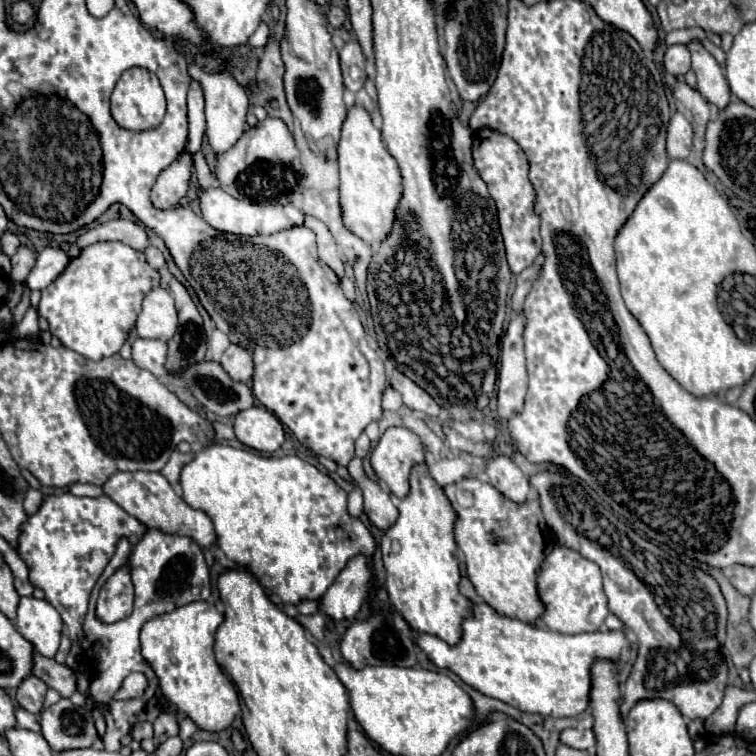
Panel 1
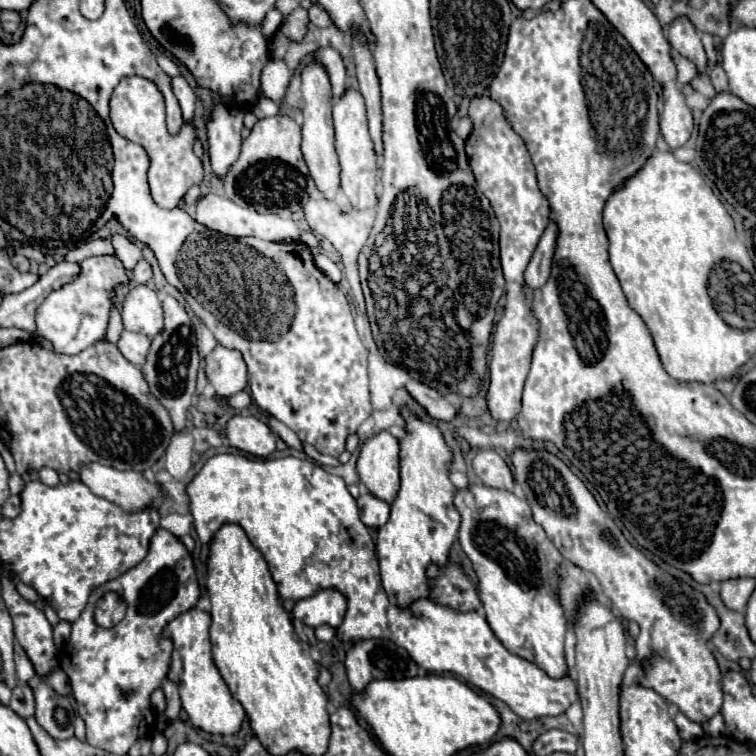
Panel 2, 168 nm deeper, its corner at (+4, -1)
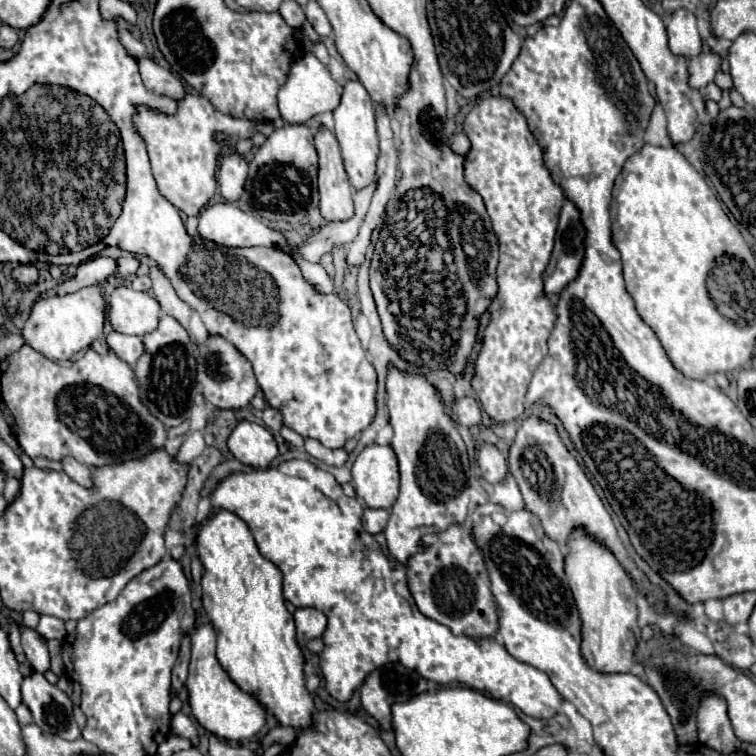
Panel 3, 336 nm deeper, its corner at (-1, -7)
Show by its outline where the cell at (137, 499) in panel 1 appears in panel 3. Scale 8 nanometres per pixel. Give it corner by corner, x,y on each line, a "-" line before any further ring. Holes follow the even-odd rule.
64,457
60,463
62,463
62,467
64,467
64,473
66,473
72,481
76,481
76,483
80,483
80,485
84,485
84,487
90,487
90,485
92,485
92,469
90,469
90,467
78,463
74,457

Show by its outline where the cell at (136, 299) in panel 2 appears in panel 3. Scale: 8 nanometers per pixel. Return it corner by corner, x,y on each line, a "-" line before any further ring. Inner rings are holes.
118,285
106,297
108,321
114,331
126,335
144,335
156,329
160,317
158,301
142,291

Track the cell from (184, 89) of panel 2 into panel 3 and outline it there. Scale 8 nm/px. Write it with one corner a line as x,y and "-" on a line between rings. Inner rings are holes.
138,59
138,67
140,67
140,77
142,83
146,85
146,89
150,89
156,95
166,95
172,99
182,99
184,97
184,87
182,83
164,67
156,65
152,59

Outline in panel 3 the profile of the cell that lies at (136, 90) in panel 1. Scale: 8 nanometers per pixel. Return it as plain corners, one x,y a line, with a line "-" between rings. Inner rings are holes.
186,93
180,101
178,101
178,111
174,115
164,115
164,113
156,113
150,109
136,109
136,127
140,131
140,135
146,141
148,147
148,155
152,161
152,173
154,179
158,183
160,193
182,213
186,215
198,215
200,209
204,205
208,205
208,201
214,197
216,191
216,167
218,167
218,155
230,147
236,145
240,139
250,139
254,133
262,133
262,135
270,135
274,131
272,123
260,123
260,121
250,121
250,119
236,119
230,115
220,113
218,109
212,107
212,103
204,97
204,95
190,95
-
216,133
226,133
224,141
218,141
214,135

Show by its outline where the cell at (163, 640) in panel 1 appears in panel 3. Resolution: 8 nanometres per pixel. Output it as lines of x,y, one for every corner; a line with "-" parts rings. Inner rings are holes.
208,623
200,625
192,633
192,659
190,659
190,673
188,673
186,687
188,687
190,707
198,723
222,739
228,739
228,741
250,739
266,725
264,705
256,699
256,695
242,691
218,663
216,631

